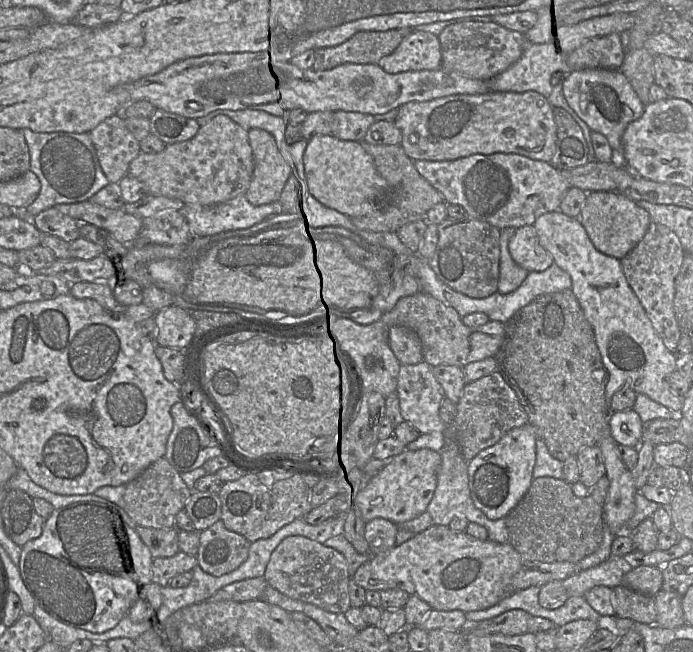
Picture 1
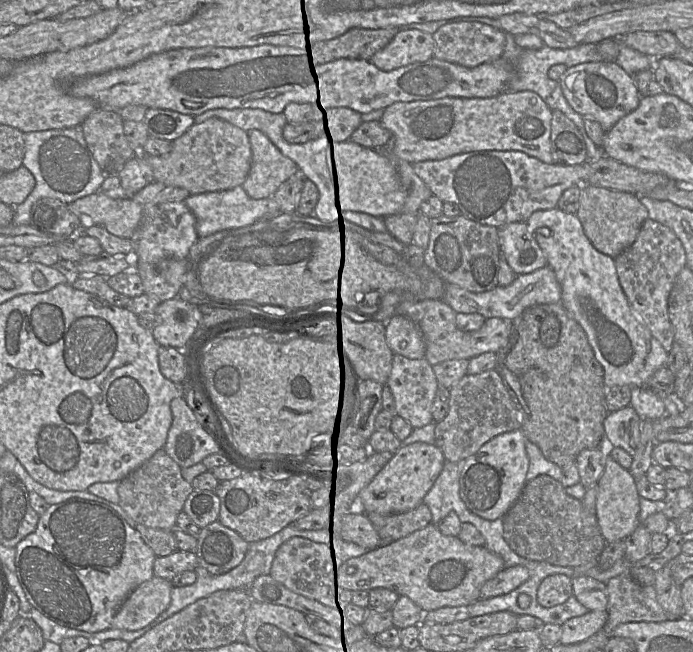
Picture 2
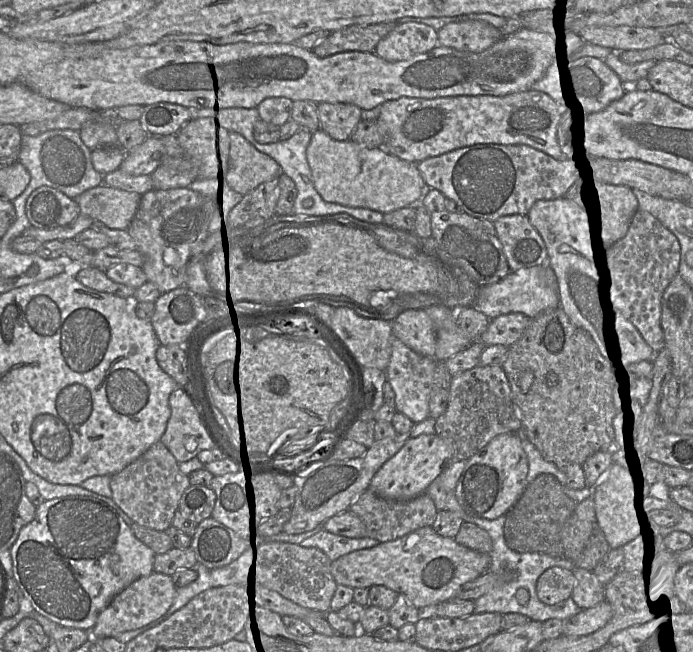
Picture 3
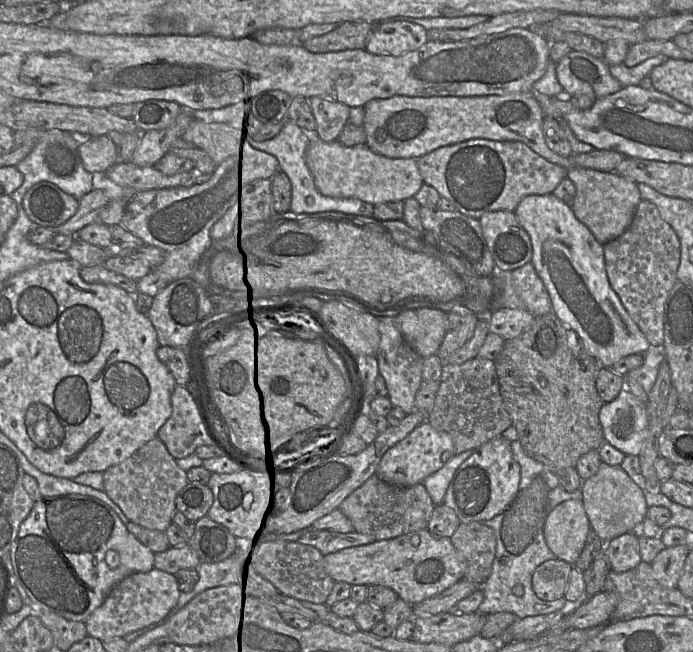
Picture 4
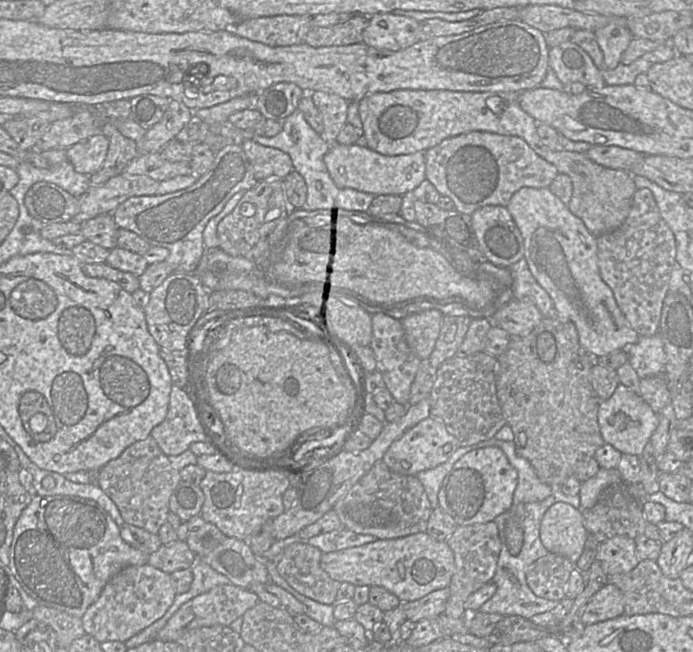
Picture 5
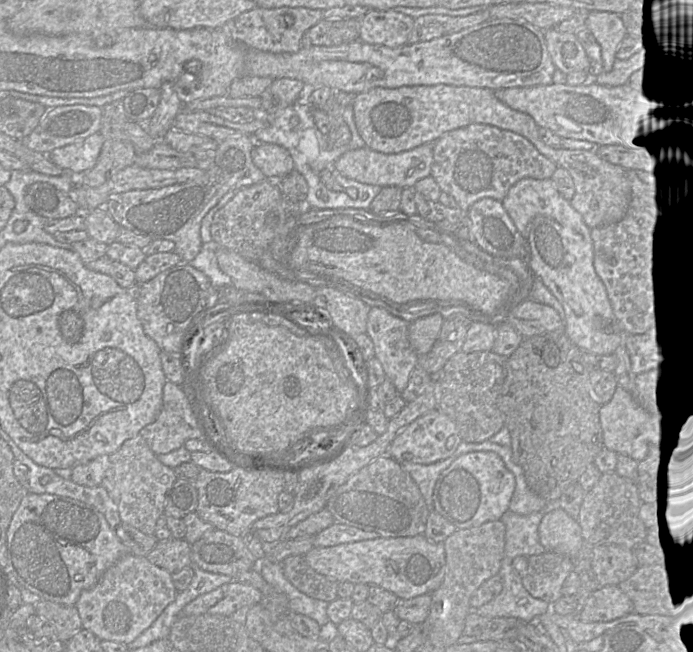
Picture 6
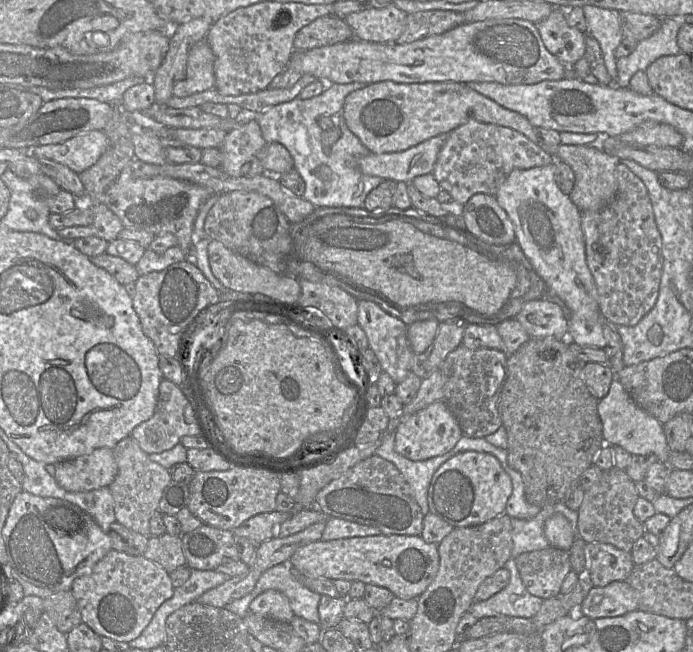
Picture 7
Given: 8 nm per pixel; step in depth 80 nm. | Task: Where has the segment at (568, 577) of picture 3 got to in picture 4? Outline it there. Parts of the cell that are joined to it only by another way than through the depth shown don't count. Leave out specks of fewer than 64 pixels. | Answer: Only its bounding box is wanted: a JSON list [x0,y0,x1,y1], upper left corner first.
[532,559,573,601]

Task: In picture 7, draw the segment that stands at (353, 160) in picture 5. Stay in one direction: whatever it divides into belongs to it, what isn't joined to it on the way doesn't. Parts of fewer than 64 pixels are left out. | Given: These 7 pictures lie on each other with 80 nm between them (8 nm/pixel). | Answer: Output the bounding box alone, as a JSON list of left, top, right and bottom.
[353,134,447,184]

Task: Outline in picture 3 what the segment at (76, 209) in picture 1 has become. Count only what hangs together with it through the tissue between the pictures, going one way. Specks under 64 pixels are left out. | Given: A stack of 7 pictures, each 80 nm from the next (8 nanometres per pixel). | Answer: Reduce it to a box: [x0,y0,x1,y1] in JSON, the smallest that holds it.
[74,185,141,230]

